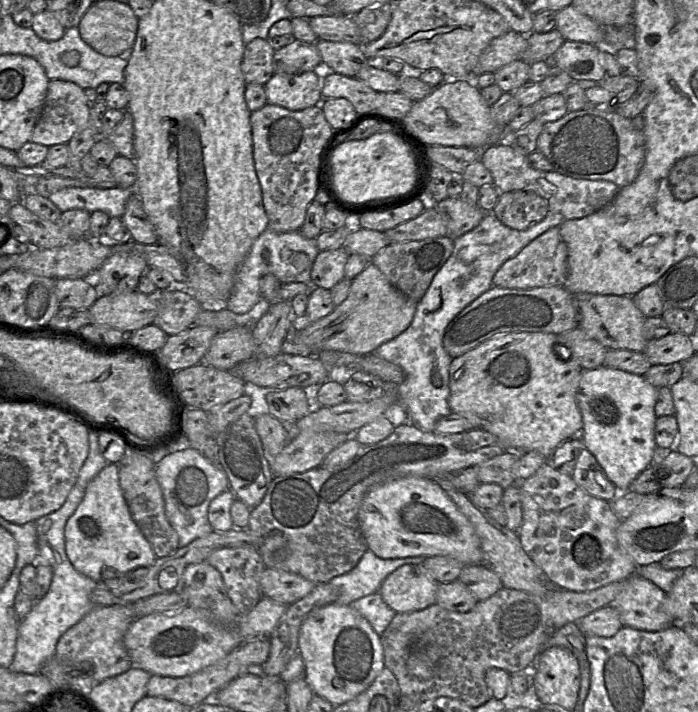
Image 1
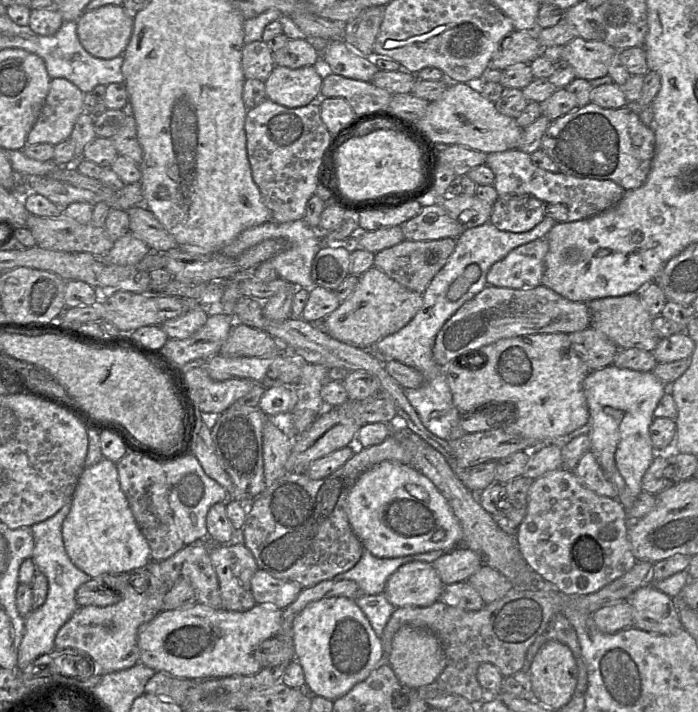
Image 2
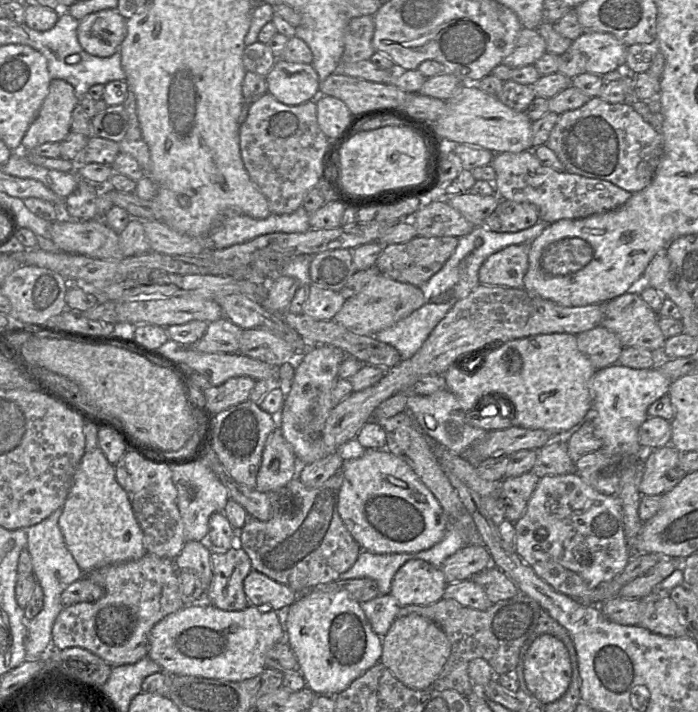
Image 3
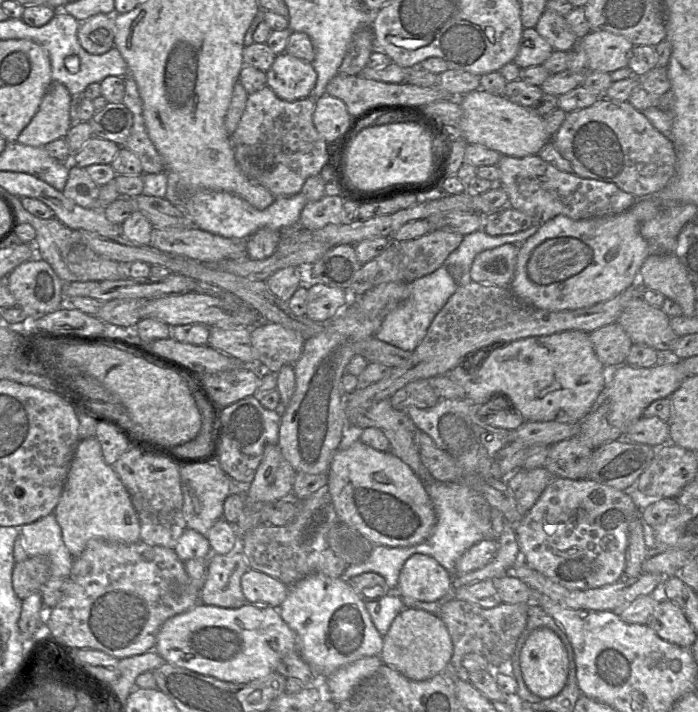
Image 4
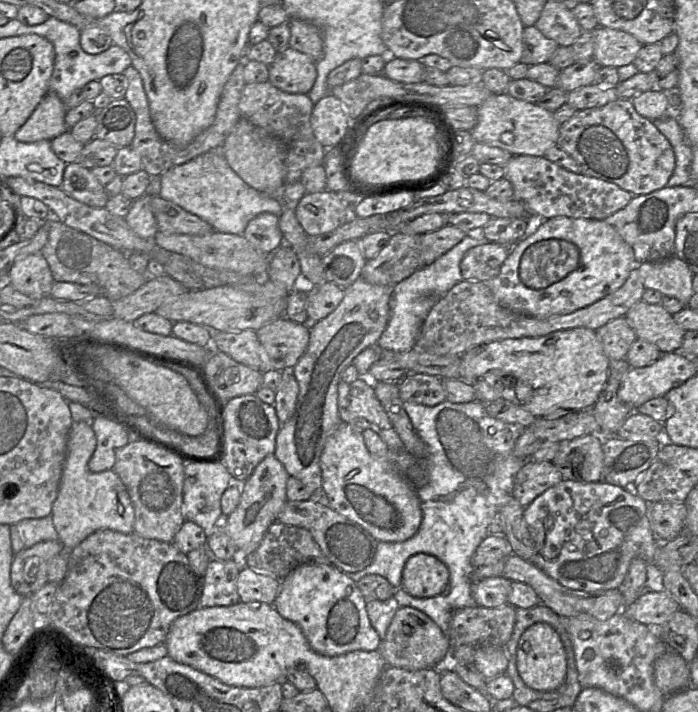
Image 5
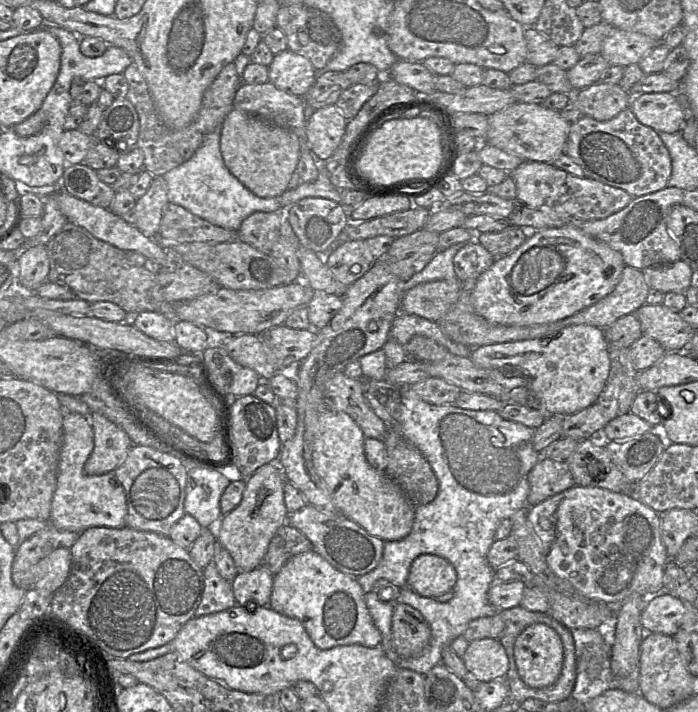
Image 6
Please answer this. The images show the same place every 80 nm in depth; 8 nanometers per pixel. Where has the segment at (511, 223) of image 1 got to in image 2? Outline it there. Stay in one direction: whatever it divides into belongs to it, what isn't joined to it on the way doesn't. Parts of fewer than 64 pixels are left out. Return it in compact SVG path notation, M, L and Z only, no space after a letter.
M532 195L499 197L493 204L488 222L498 230L527 232L545 218L544 204Z

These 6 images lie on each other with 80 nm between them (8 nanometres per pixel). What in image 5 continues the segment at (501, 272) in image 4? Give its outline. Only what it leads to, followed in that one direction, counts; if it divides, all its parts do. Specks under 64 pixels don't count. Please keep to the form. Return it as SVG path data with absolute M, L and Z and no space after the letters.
M488 242L469 249L460 263L463 280L487 282L497 276L510 247Z

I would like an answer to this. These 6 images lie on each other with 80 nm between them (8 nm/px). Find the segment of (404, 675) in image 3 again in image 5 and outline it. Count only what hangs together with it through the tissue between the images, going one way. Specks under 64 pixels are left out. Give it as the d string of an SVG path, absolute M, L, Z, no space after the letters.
M400 607L377 650L387 666L418 671L435 668L444 659L449 649L449 638L432 619L416 608Z

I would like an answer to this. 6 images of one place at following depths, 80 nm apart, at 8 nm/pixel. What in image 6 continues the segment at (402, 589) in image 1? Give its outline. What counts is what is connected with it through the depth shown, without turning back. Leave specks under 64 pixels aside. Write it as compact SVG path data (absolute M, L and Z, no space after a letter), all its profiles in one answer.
M421 554L410 566L407 584L418 595L435 598L452 591L456 581L456 569L447 559Z

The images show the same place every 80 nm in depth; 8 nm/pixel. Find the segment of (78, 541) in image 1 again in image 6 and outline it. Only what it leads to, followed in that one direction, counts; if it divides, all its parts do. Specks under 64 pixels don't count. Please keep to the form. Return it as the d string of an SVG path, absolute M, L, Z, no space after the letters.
M66 412L56 488L51 503L50 523L58 530L81 533L90 527L118 528L126 523L125 491L114 472L86 475L84 465L94 448L91 423L84 415Z

